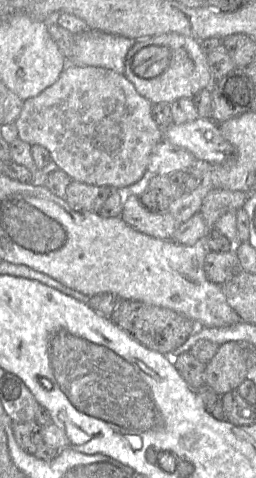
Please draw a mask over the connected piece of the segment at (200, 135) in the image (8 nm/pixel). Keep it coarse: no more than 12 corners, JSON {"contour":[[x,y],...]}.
{"contour":[[212,119],[172,124],[163,138],[198,162],[236,154]]}

